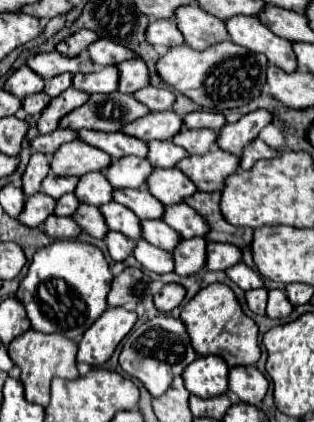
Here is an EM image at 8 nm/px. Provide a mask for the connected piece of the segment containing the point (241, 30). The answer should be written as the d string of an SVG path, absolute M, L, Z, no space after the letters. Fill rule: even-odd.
M236 16L226 20L226 28L230 40L252 50L266 54L270 64L276 64L284 72L296 72L296 54L292 50L292 42L272 34L258 18L252 16Z

